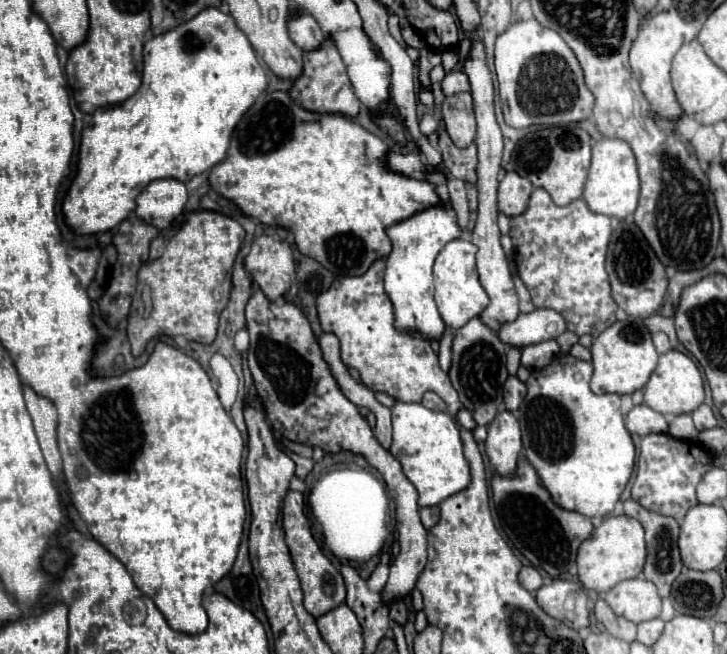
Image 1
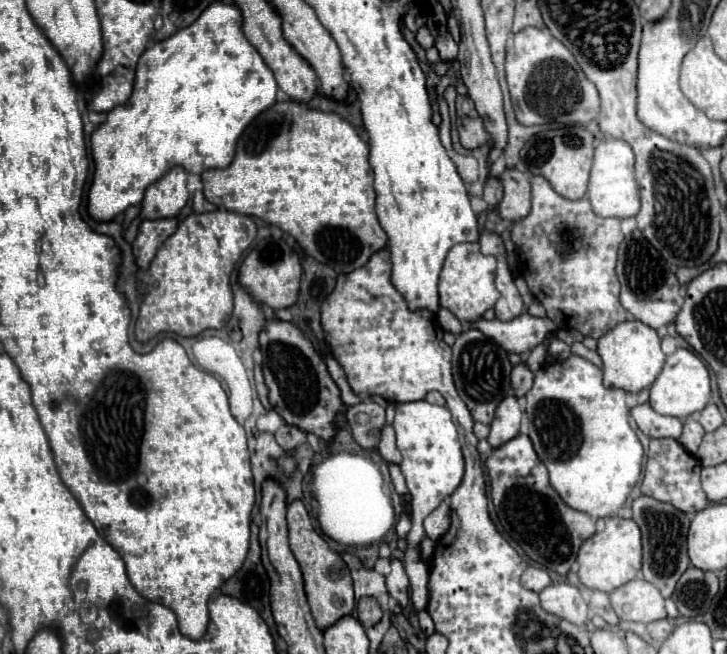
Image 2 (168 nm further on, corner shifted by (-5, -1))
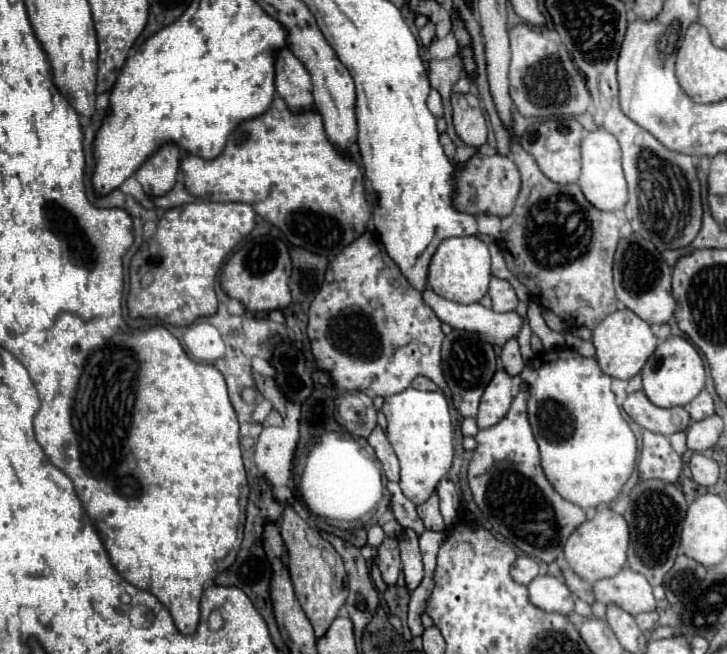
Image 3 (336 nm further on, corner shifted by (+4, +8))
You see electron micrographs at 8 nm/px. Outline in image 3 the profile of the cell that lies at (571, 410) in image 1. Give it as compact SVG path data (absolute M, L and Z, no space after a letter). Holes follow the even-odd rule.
M565 347L535 355L521 379L529 387L529 423L541 451L541 467L553 489L583 509L611 503L635 467L637 439L642 439L643 447L643 434L633 435L619 409L630 393L641 389L641 373L633 379L609 377L597 365L597 349L595 357L581 357Z

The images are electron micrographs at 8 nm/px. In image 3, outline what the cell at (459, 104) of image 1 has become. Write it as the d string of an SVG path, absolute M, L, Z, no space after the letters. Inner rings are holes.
M453 93L451 105L453 105L453 125L461 141L471 147L481 147L487 141L487 125L477 95Z

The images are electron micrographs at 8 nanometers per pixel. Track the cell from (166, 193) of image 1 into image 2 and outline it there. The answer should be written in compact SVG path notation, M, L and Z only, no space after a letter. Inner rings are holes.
M174 166L168 174L146 188L142 200L142 218L172 218L176 216L190 198L186 190L186 170L182 166Z

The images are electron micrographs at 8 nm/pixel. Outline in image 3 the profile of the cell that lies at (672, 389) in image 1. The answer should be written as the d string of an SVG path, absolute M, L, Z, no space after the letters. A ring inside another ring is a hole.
M669 337L661 341L655 353L645 363L643 371L643 391L649 401L657 407L675 407L691 403L699 391L705 387L705 367L697 349L685 337Z

